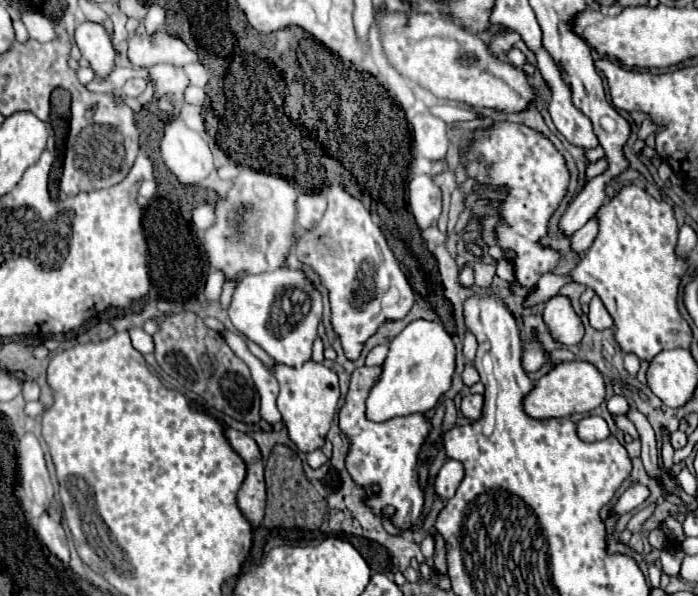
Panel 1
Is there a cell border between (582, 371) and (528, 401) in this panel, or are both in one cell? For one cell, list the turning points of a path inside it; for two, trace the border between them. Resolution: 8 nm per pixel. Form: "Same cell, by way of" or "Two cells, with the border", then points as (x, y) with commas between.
Same cell, by way of (558, 386)

